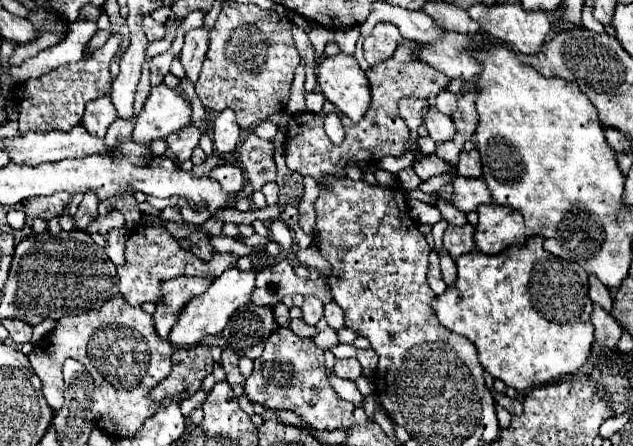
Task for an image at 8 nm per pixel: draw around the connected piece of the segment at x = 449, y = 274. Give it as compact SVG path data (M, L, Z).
M439 249L439 259L441 259L441 275L443 275L443 281L451 287L453 285L453 279L457 279L455 261L449 257L449 253L445 249Z

